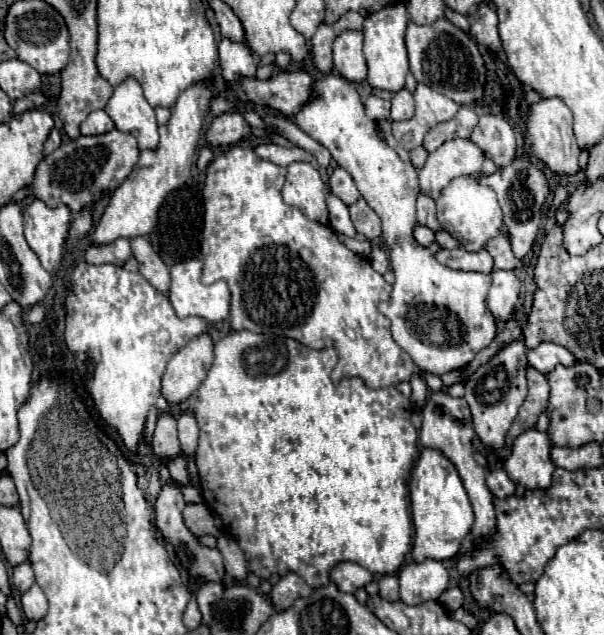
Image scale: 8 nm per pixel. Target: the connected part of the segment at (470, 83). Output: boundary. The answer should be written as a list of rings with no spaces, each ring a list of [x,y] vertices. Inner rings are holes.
[[[439,18],[431,26],[417,26],[409,22],[405,32],[405,44],[409,52],[411,74],[415,76],[417,82],[429,86],[431,90],[451,98],[461,106],[469,106],[481,100],[487,84],[485,82],[487,68],[485,68],[483,56],[477,50],[477,44],[471,40],[467,32],[459,30],[447,18]],[[479,78],[481,78],[481,84],[479,84]]]

